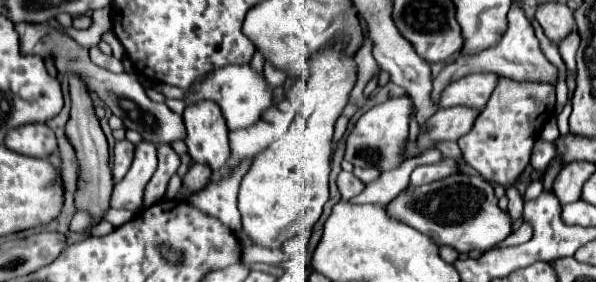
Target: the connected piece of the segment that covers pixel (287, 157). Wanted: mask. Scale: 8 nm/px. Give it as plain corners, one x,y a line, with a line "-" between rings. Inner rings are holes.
342,32
320,52
312,54
310,74
304,86
304,104
290,124
290,130
260,152
242,178
238,210
242,214
242,232
254,246
282,248
286,240
298,236
302,230
312,230
322,214
322,206
328,200
334,124
344,112
358,80
358,64
348,44
350,36

